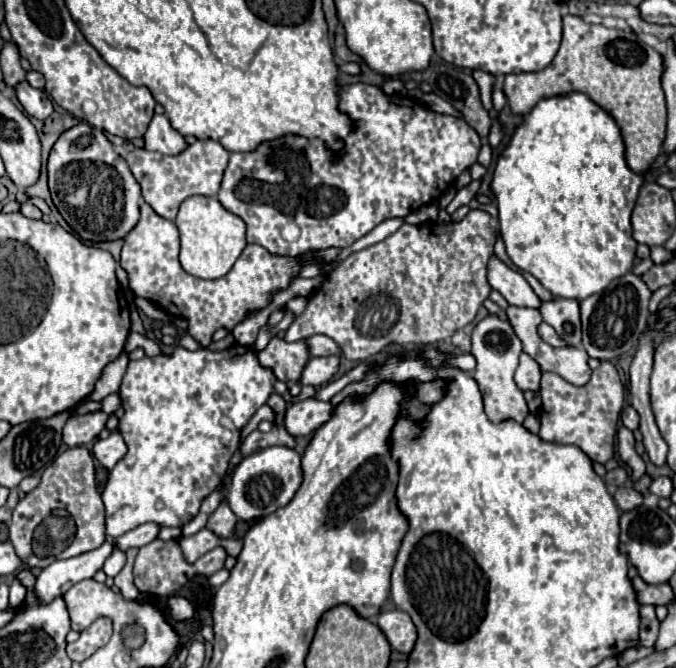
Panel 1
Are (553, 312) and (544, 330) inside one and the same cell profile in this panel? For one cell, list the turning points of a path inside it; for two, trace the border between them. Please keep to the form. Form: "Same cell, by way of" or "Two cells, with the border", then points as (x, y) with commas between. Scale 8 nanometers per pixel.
Two cells, with the border (542, 321), (545, 321), (547, 324), (550, 324), (554, 328), (554, 331), (561, 337), (561, 340), (564, 340), (568, 344), (568, 347)

